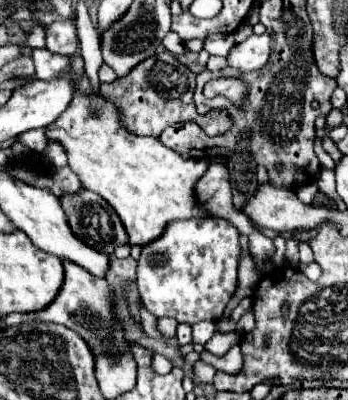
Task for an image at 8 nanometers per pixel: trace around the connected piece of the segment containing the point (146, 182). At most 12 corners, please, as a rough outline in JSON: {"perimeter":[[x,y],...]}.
{"perimeter":[[76,92],[48,138],[120,216],[132,246],[208,218],[210,160],[132,136]]}

